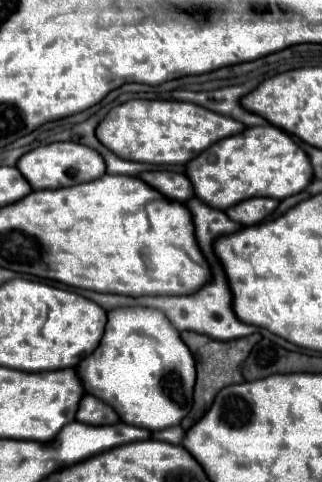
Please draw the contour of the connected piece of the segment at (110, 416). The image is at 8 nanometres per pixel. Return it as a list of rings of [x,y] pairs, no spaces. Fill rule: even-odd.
[[[84,395],[76,413],[78,421],[84,421],[88,425],[116,425],[120,421],[118,413],[104,401],[92,395]]]

